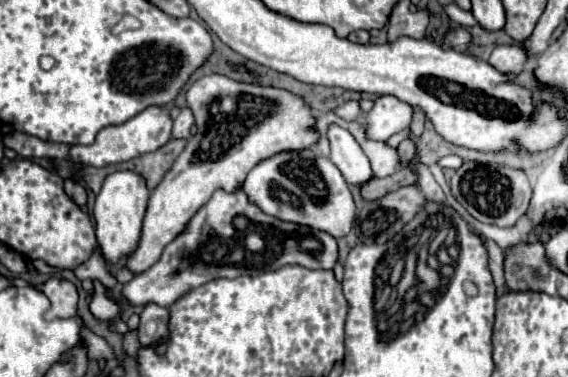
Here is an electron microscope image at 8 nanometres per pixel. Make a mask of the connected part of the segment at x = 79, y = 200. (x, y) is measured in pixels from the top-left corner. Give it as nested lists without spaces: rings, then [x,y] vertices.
[[[67,179],[67,181],[65,181],[65,193],[67,193],[79,207],[85,207],[85,203],[87,203],[87,191],[85,191],[85,187],[81,187],[79,183]]]

